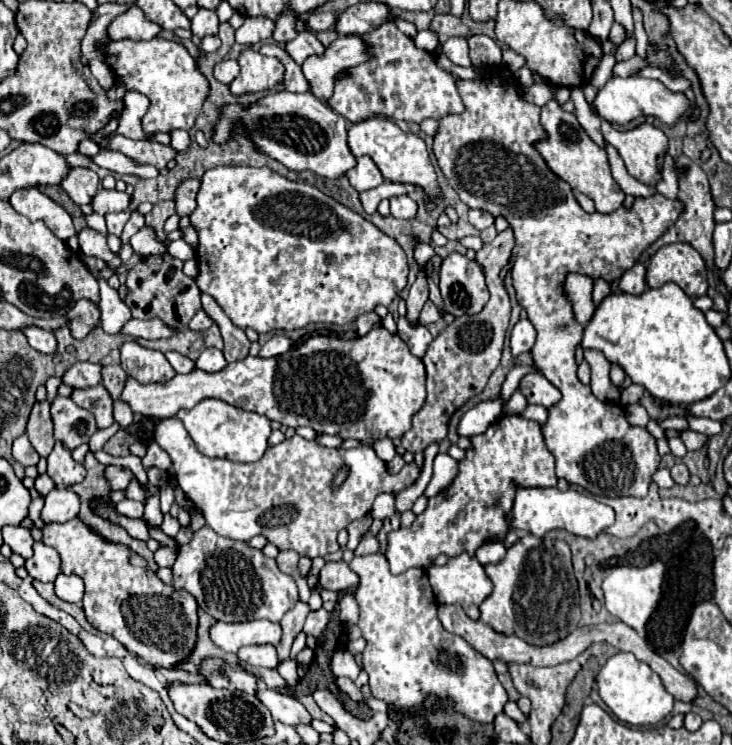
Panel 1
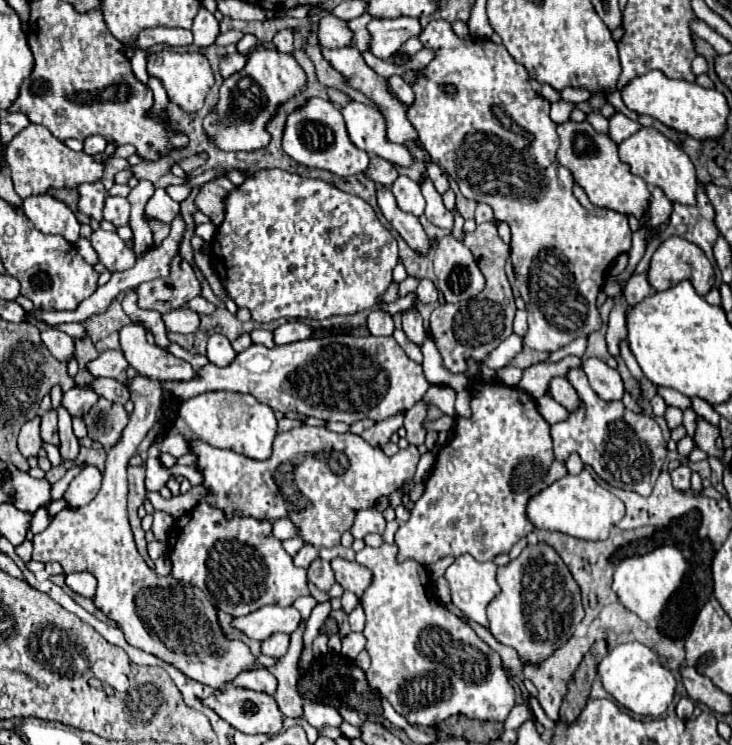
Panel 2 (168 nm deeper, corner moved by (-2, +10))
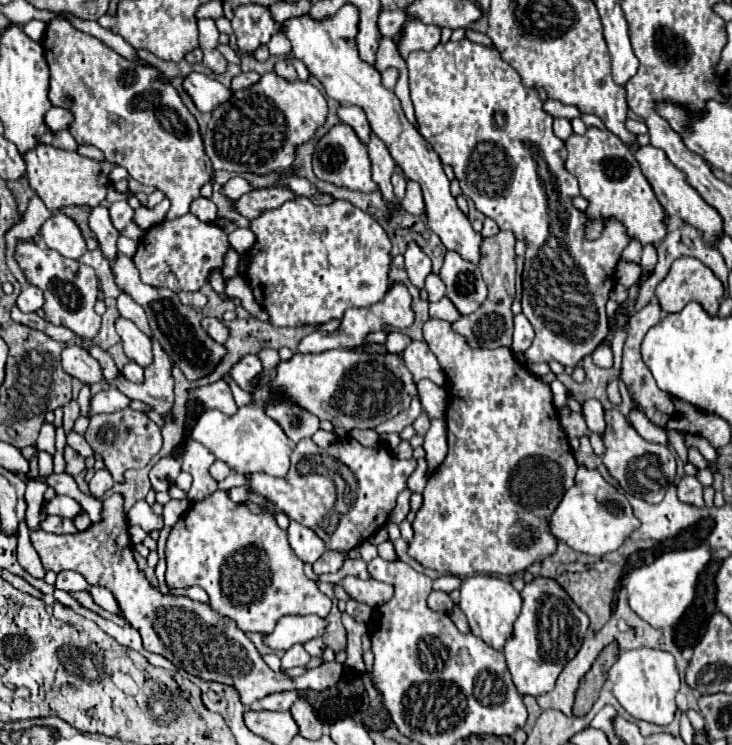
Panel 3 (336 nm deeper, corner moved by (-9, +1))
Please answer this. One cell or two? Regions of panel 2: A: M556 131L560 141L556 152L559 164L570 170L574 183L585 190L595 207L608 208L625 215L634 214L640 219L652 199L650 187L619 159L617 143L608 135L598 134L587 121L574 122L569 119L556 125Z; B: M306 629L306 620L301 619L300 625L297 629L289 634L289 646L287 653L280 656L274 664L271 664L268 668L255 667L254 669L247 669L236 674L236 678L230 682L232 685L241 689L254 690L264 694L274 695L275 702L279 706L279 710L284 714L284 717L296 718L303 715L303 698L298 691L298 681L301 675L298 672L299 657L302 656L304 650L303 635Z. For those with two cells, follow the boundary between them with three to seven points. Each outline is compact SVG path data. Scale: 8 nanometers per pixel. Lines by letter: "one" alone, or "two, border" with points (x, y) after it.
A: one
B: two, border (267, 668), (276, 680), (274, 695)

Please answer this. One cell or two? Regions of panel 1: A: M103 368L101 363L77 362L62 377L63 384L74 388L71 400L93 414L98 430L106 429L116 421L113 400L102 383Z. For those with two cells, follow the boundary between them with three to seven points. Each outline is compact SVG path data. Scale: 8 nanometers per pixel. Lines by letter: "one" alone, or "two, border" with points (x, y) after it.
A: two, border (101, 383), (90, 387), (74, 389)

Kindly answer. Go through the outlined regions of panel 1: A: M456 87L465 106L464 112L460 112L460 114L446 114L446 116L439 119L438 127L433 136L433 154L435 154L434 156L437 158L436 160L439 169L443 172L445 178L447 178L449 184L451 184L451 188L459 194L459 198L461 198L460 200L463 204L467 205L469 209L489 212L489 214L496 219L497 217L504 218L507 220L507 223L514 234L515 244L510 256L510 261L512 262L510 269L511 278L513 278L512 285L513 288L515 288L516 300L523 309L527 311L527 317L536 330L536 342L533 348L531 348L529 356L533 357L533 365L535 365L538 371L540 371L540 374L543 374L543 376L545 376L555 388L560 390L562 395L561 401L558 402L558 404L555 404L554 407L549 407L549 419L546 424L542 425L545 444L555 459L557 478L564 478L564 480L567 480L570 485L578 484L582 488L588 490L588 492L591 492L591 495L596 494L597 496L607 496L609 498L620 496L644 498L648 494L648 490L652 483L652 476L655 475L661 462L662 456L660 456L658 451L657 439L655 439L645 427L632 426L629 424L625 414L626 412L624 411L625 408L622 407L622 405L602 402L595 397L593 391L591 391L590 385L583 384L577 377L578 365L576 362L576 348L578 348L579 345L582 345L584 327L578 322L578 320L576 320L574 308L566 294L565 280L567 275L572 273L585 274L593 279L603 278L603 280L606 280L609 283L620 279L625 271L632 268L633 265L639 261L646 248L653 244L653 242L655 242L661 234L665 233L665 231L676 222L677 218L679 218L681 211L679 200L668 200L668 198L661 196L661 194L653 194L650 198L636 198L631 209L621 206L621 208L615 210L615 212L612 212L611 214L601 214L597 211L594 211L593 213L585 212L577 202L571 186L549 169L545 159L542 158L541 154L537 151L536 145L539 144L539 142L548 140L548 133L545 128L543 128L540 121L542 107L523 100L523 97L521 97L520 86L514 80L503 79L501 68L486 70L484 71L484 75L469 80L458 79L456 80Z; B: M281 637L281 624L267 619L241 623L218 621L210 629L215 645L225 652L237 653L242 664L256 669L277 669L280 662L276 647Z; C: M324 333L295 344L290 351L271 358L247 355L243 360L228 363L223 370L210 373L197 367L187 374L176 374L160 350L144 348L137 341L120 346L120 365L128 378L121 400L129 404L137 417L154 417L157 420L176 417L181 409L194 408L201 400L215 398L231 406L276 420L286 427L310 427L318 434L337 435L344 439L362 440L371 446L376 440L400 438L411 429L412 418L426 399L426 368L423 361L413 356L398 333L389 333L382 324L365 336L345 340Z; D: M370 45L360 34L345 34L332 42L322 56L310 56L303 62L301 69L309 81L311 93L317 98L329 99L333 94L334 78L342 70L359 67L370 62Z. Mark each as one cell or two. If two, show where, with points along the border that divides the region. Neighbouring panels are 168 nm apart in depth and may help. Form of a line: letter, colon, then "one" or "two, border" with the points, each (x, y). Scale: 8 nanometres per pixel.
A: one
B: two, border (275, 647), (270, 643), (250, 644), (241, 647), (235, 652)
C: two, border (176, 374), (167, 381), (145, 384), (140, 383), (134, 377), (128, 377)
D: one

